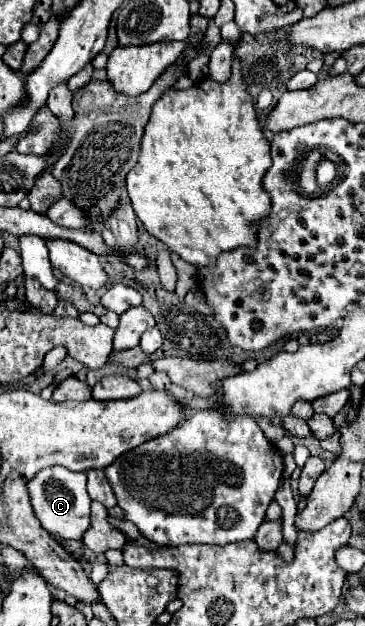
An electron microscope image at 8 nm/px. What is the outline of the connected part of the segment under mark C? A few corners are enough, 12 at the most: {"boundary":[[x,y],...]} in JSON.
{"boundary":[[43,468],[27,480],[49,534],[89,528],[85,472]]}

